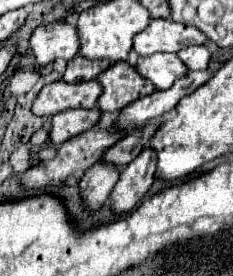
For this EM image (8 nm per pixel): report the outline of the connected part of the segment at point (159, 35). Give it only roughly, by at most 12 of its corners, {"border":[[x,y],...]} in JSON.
{"border":[[156,18],[134,36],[134,52],[178,52],[202,46],[194,26]]}

